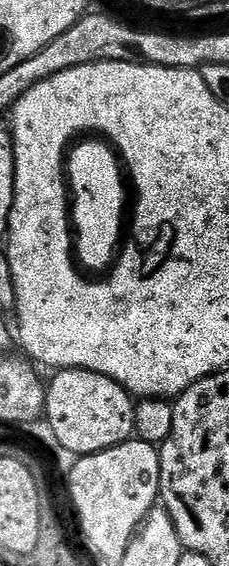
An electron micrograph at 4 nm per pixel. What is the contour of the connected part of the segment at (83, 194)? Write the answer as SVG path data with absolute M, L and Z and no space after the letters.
M83 139L70 150L66 158L65 177L69 182L70 200L76 206L83 260L91 271L110 270L121 245L119 236L122 233L124 236L125 233L123 212L126 209L128 212L129 209L129 185L125 180L125 166L118 152L106 140Z

